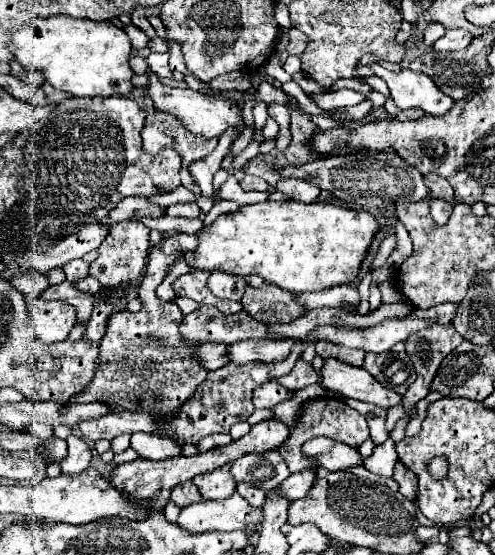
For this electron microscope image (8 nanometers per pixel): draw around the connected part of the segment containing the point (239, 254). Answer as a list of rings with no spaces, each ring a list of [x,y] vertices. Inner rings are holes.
[[[264,201],[246,205],[236,213],[220,215],[212,225],[204,227],[198,235],[198,247],[192,253],[182,255],[188,265],[204,271],[224,271],[230,275],[260,275],[264,281],[278,285],[292,293],[324,291],[336,285],[352,283],[360,271],[360,265],[368,253],[368,247],[380,225],[368,211],[352,211],[332,203],[294,203],[294,201]]]

